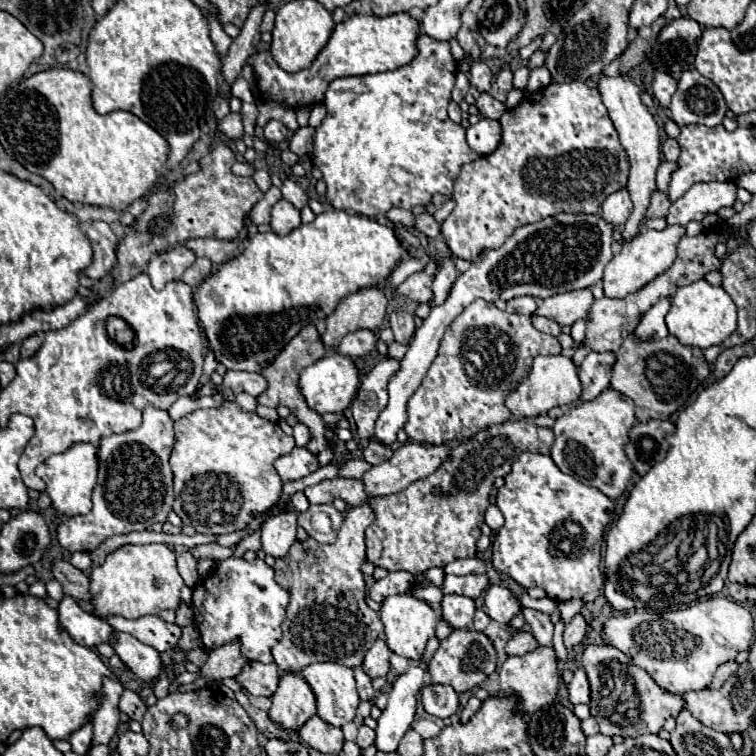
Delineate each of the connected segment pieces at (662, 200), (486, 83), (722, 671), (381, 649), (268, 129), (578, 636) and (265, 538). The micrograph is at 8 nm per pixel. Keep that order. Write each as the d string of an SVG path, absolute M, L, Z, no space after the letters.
M654 193L652 199L650 199L650 205L648 205L648 211L640 223L640 227L646 225L648 219L654 219L654 217L666 217L668 215L668 209L670 209L670 201L666 197L666 193Z
M476 61L470 67L470 83L476 85L478 91L488 91L492 85L492 71L484 61Z
M736 661L722 663L714 673L714 679L712 685L710 685L710 689L718 689L718 687L722 687L724 681L736 673L736 669L738 669L738 663L736 663Z
M376 639L374 645L368 649L366 659L362 669L374 679L374 677L386 677L386 673L390 671L390 655L392 651L388 649L384 639Z
M268 121L266 127L264 127L264 135L268 141L274 141L274 143L282 143L288 139L288 129L284 127L284 123L280 121Z
M576 615L572 619L572 623L568 623L566 629L564 629L564 645L568 649L572 649L574 645L580 645L582 643L584 635L586 635L586 621L584 621L582 615Z
M286 511L280 515L268 517L262 527L262 549L272 557L284 557L290 545L296 541L296 511Z

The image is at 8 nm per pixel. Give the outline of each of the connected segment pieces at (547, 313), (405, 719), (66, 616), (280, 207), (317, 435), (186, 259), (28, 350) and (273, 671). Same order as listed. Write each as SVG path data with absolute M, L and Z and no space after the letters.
M588 289L552 295L538 305L536 315L554 319L560 325L572 325L578 319L586 319L586 313L588 313L588 307L592 305L592 301L594 301L594 297Z
M414 665L406 673L398 675L392 683L392 691L388 693L388 707L382 711L376 727L378 751L396 751L400 739L410 729L416 715L424 673L426 671L422 665Z
M64 597L58 607L60 629L66 631L74 643L84 647L96 647L98 643L110 643L112 627L96 615L84 613L72 597Z
M280 199L274 207L272 207L272 231L276 231L278 235L286 235L292 229L296 229L300 225L300 211L296 207L292 207L292 203Z
M310 323L308 327L304 327L304 331L300 331L300 335L296 335L296 339L292 339L292 343L288 343L288 347L284 347L284 351L280 351L280 355L276 357L276 363L272 363L272 367L264 367L262 375L268 379L268 391L264 391L264 395L258 395L258 403L260 405L266 405L266 407L278 407L278 405L286 405L296 417L300 423L308 425L310 431L312 431L312 443L308 443L308 451L312 451L314 455L318 455L320 451L326 451L326 441L324 441L324 425L322 425L322 417L312 411L308 405L306 405L306 399L300 391L300 385L298 385L298 379L300 379L300 373L304 367L316 363L318 359L322 359L326 353L322 341L320 341L320 335L316 331L316 325Z
M184 245L174 247L172 251L154 255L148 263L148 277L154 285L154 289L162 289L168 281L178 281L182 277L182 273L196 261L194 253L190 249L186 249Z
M30 335L28 339L24 339L20 349L22 357L32 357L40 349L40 345L42 345L42 335Z
M246 663L244 671L236 677L236 681L256 697L272 697L278 687L278 669L276 665L264 663Z

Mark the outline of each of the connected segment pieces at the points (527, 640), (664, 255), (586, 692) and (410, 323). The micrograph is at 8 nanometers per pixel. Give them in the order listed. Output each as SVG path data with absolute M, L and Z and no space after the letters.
M516 631L506 643L506 653L508 655L522 657L522 655L526 655L530 651L536 651L536 649L538 649L538 643L532 637L532 633L528 633L528 631Z
M668 225L664 231L648 229L644 233L638 233L630 241L624 241L620 253L616 253L612 261L604 267L604 277L602 277L604 295L610 299L622 299L630 293L640 291L658 275L662 275L666 269L670 269L676 259L676 243L685 233L686 229L682 225Z
M574 671L574 677L568 683L568 693L570 693L570 701L574 705L590 703L590 683L586 677L586 671Z
M396 309L394 313L390 313L390 329L394 331L394 339L398 343L408 345L412 341L414 331L416 331L414 315L408 313L406 309Z

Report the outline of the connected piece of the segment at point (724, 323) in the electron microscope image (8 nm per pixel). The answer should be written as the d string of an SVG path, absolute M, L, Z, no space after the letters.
M706 279L694 281L686 287L680 287L670 299L672 307L666 315L666 325L672 335L676 335L684 345L690 347L712 347L722 345L736 331L736 305L722 287L710 285Z

